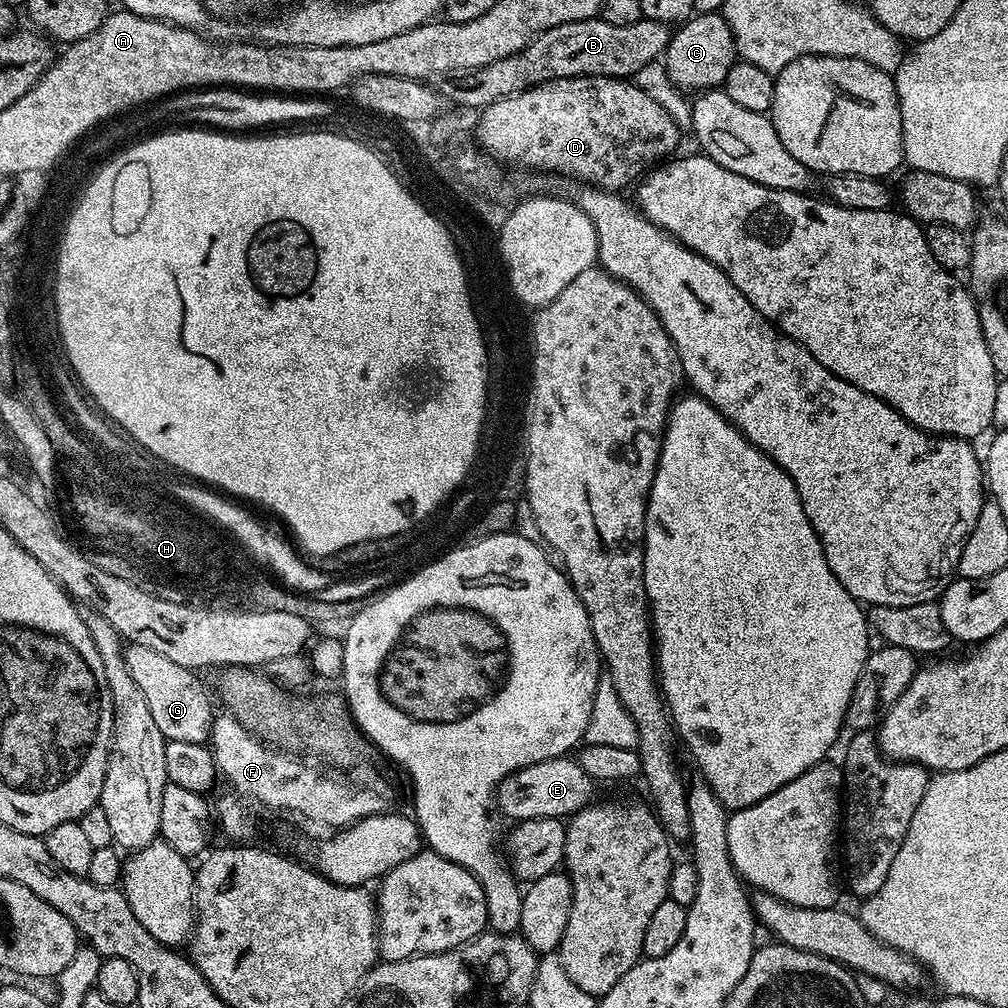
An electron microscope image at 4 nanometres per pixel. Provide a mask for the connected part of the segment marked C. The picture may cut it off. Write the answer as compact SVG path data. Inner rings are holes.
M696 12L672 32L672 41L668 43L668 48L664 51L662 62L666 66L666 74L670 74L670 82L676 88L685 94L699 94L719 89L723 85L730 66L734 66L737 59L734 34L726 18L720 12Z

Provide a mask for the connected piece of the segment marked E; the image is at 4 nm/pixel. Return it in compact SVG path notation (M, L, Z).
M571 755L559 756L510 773L496 787L496 804L499 811L501 813L504 811L512 822L538 818L558 820L573 816L587 804L593 803L592 788L594 781L588 777L586 770L582 770L582 766L575 758Z

